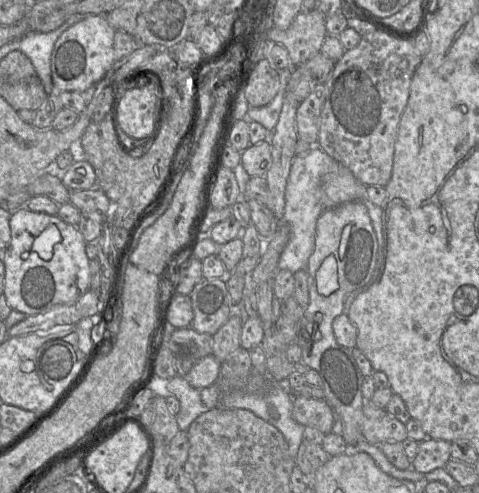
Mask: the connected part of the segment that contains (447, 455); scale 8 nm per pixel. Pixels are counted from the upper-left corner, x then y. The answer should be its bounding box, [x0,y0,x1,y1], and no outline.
[411,438,451,473]

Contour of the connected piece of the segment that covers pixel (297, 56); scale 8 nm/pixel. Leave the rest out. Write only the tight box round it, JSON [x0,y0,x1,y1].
[267,9,326,67]

